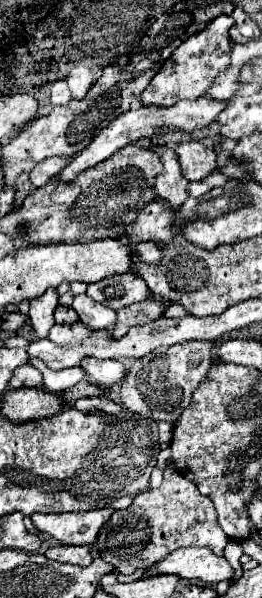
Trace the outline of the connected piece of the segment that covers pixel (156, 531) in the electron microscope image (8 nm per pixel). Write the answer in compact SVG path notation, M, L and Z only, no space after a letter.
M174 468L164 470L164 482L160 488L138 494L130 508L114 510L96 538L96 544L102 544L102 560L112 564L120 574L132 574L138 568L150 568L182 546L206 546L214 554L222 556L222 550L228 542L230 538L218 528L212 500L202 496L196 484L186 480Z

